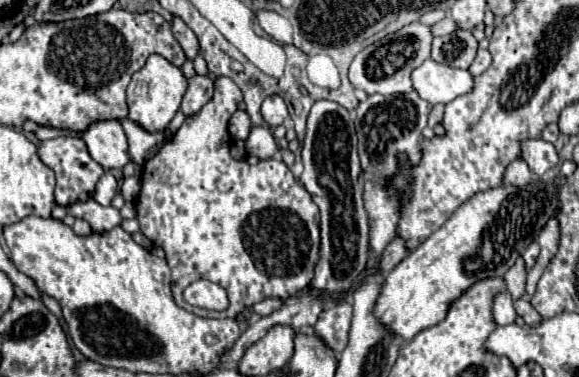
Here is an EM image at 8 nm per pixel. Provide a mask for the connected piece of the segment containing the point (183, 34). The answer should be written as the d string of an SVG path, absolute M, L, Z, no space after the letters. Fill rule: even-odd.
M173 17L173 35L179 41L179 45L183 47L189 61L195 61L195 57L199 53L199 41L197 41L195 33L179 17Z

